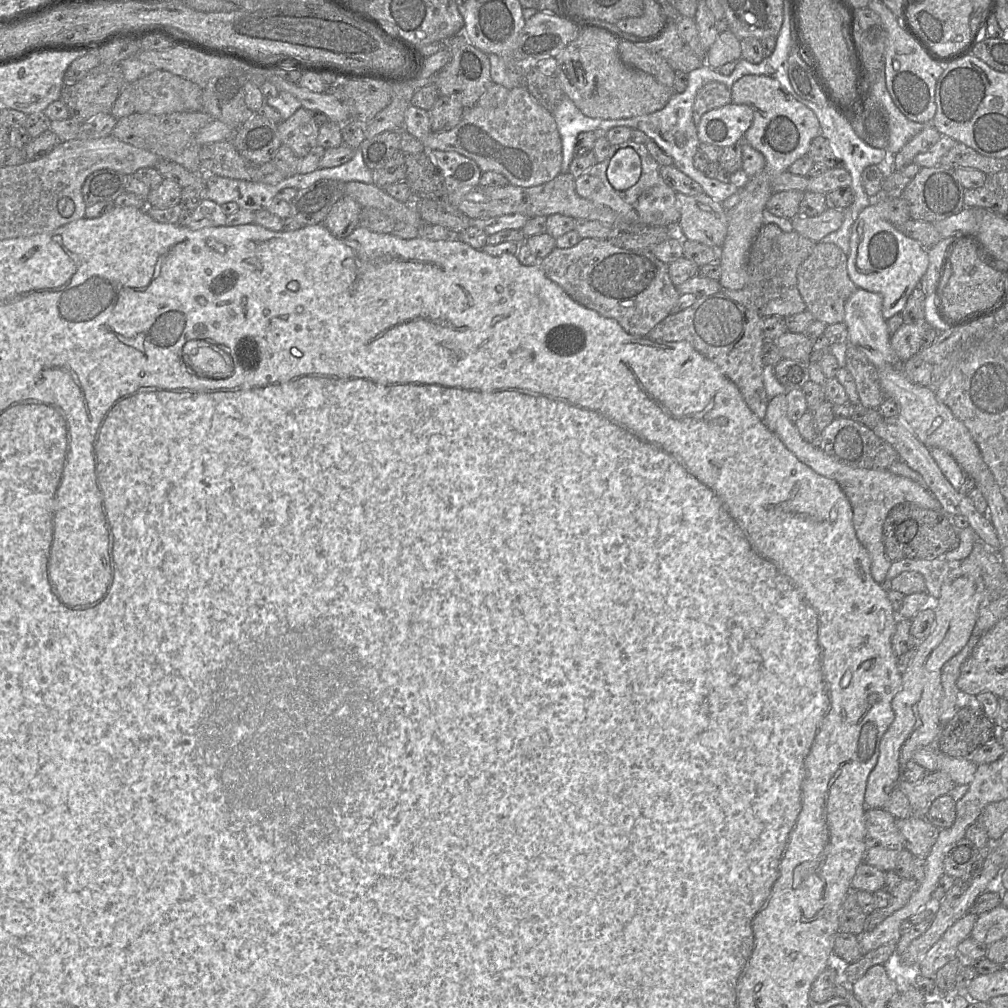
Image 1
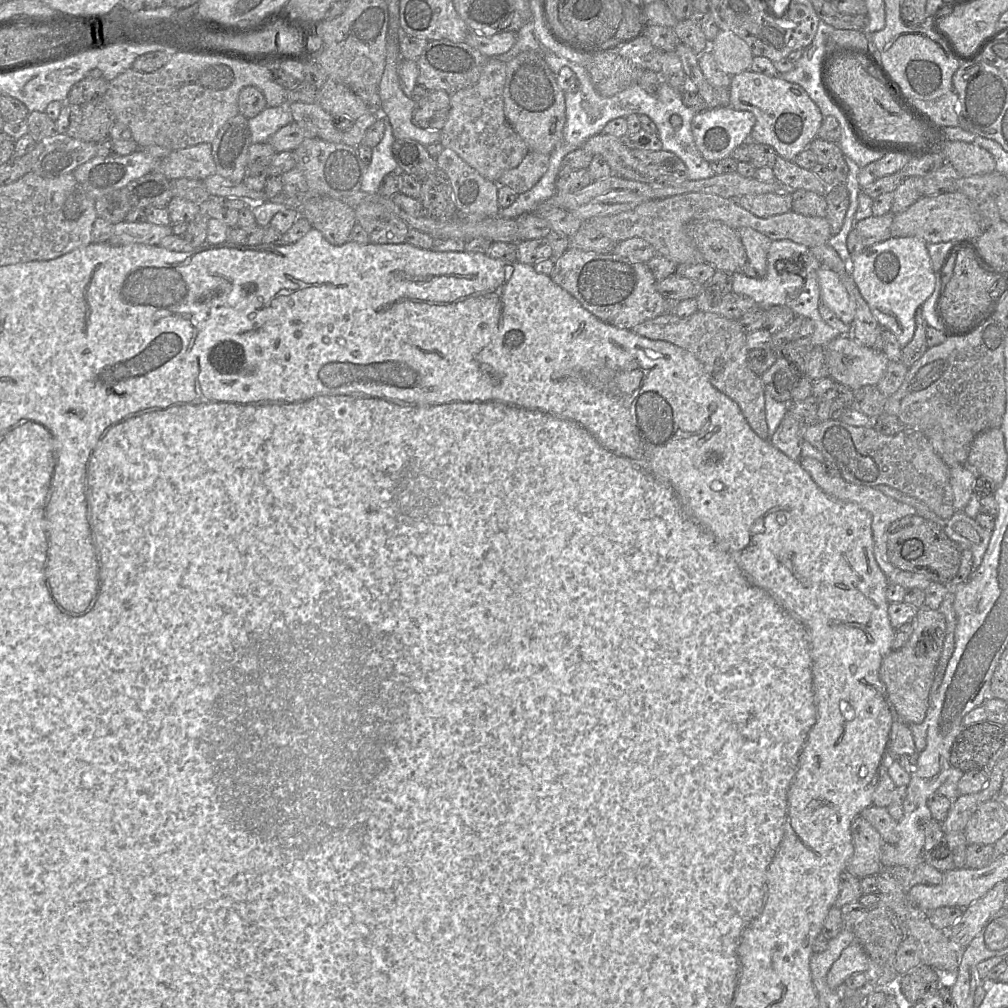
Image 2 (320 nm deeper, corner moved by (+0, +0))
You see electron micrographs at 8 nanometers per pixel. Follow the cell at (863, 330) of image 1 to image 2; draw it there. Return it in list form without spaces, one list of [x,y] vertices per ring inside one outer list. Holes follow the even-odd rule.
[[[829,268],[818,270],[820,299],[845,324],[851,325],[855,317],[855,303],[837,273]]]

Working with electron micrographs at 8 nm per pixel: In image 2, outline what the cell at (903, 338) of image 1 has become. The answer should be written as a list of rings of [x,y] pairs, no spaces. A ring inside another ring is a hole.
[[[840,335],[825,345],[829,374],[852,390],[877,385],[890,362],[884,351],[859,344],[850,335]]]

